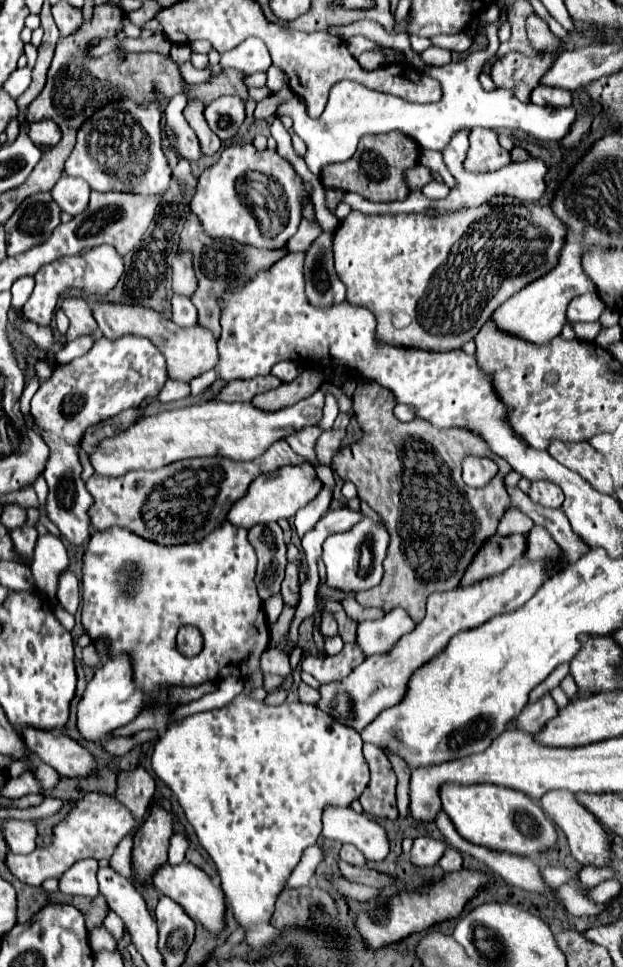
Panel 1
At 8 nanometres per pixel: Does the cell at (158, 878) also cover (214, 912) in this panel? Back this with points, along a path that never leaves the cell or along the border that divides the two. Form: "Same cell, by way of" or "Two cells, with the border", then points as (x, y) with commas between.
Same cell, by way of (190, 894)

